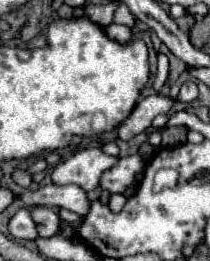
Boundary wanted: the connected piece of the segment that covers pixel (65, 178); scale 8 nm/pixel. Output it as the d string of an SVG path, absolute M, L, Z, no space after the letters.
M86 148L60 162L54 172L54 184L78 184L82 190L94 190L104 170L112 168L118 158L104 154L100 148Z

